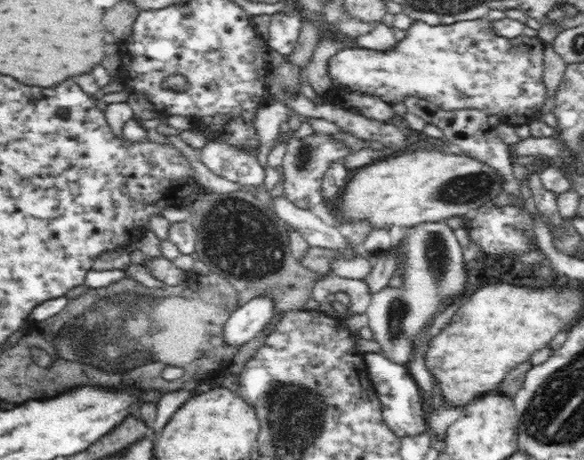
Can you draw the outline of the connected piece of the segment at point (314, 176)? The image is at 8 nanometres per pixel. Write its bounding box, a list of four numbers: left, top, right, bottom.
[280,134,353,209]

